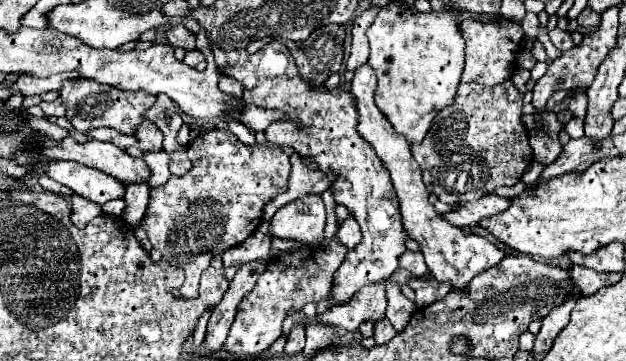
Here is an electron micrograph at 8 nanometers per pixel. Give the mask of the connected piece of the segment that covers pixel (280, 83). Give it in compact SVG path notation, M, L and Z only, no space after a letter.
M212 41L210 47L218 71L226 77L236 79L244 87L242 101L246 105L278 109L288 117L286 121L270 123L270 127L264 131L266 141L278 147L292 147L300 157L316 163L320 171L334 173L334 201L340 205L348 205L360 225L362 241L352 251L348 251L344 263L336 271L332 303L344 303L344 299L348 299L348 295L354 295L360 287L378 283L380 279L392 275L392 271L398 269L398 257L406 251L408 233L402 225L402 215L388 169L378 159L372 145L364 143L358 133L358 109L352 93L344 87L314 87L308 85L300 77L300 73L290 73L290 51L286 47L282 49L278 43L268 43L268 47L256 53L248 53L246 49L224 51Z

